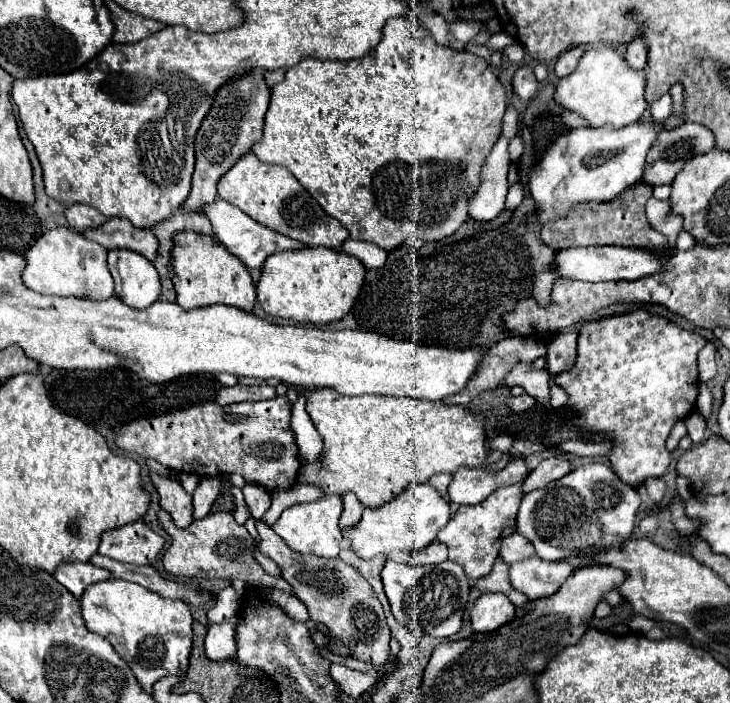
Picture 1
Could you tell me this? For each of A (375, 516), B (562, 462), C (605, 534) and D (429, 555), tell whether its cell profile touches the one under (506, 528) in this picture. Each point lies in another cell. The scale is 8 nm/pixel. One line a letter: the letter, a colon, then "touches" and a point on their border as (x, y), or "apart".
A: touches (442, 528)
B: touches (521, 488)
C: touches (517, 512)
D: touches (444, 545)

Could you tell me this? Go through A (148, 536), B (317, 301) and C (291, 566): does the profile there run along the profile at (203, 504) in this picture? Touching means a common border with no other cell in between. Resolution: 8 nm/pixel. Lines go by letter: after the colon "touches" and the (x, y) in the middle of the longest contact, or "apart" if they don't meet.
A: apart
B: apart
C: apart

